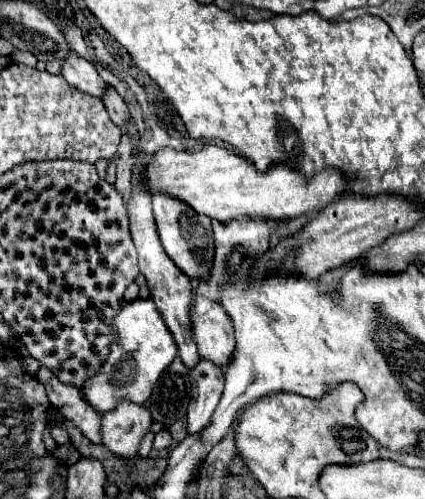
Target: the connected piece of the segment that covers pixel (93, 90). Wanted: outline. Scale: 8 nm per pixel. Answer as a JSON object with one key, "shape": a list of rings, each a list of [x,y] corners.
{"shape":[[[73,51],[63,61],[63,77],[71,85],[75,85],[79,91],[83,91],[91,97],[103,99],[105,93],[107,93],[107,83],[99,77],[97,69],[89,61],[85,61],[83,57],[75,55]]]}

